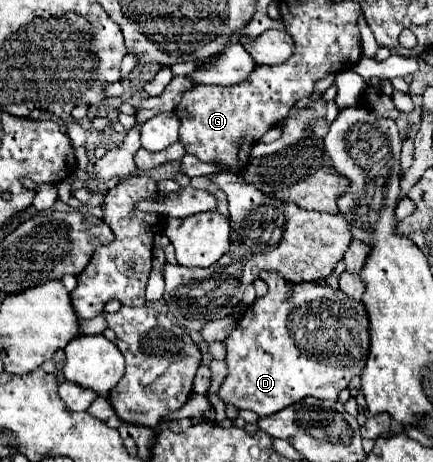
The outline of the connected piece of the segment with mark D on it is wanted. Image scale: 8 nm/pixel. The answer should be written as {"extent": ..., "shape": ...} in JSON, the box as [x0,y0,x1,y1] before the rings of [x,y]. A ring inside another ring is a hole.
{"extent":[219,271,369,417],"shape":[[[261,271],[259,273],[259,279],[263,279],[267,285],[269,285],[269,293],[263,297],[263,299],[257,299],[253,305],[249,305],[243,315],[237,319],[237,327],[233,329],[233,333],[227,337],[227,367],[229,367],[229,375],[227,379],[223,381],[221,389],[219,389],[219,397],[225,401],[225,403],[231,403],[235,405],[237,409],[249,409],[249,411],[255,411],[259,417],[267,417],[267,415],[273,415],[305,397],[317,397],[317,399],[337,399],[339,393],[343,389],[347,389],[349,381],[355,377],[355,375],[361,375],[363,367],[365,367],[365,361],[367,361],[367,355],[369,355],[369,319],[367,319],[367,309],[363,307],[363,301],[357,301],[357,299],[351,299],[349,295],[343,295],[343,291],[339,289],[333,289],[329,285],[317,285],[317,283],[295,283],[293,285],[293,293],[287,295],[287,281],[289,279],[283,279],[283,275],[279,275],[277,271]]]}

